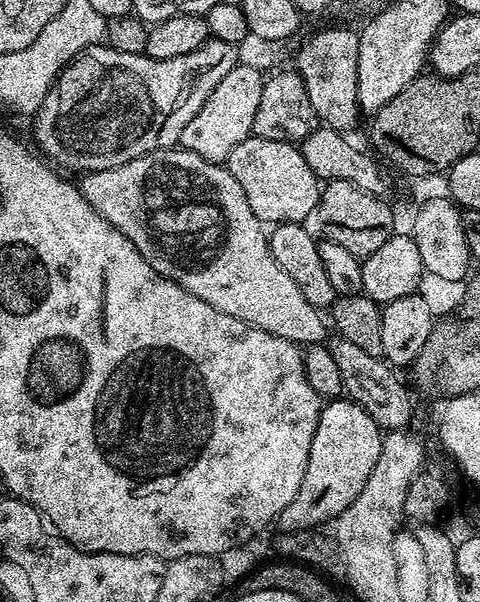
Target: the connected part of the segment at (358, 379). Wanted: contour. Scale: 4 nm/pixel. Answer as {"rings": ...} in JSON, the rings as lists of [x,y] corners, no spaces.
{"rings":[[[334,337],[328,343],[332,353],[332,361],[336,361],[336,369],[340,369],[342,390],[349,398],[363,407],[370,414],[372,421],[386,431],[401,431],[409,428],[410,418],[414,415],[414,407],[410,404],[410,395],[404,384],[398,380],[399,372],[391,367],[385,359],[377,359],[364,349],[352,345],[352,341]]]}

